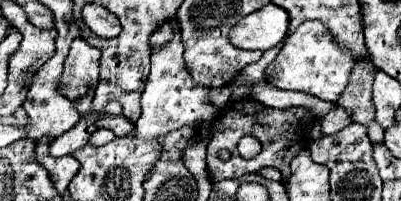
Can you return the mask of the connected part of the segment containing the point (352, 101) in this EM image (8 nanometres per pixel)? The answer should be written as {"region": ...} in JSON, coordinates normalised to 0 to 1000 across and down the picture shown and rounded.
{"region":[[[910,299],[880,338],[875,408],[850,468],[845,507],[865,557],[875,557],[880,597],[890,617],[915,627],[915,677],[925,716],[950,716],[955,706],[955,637],[935,607],[935,537],[925,498],[925,418],[930,418],[930,308]]]}

